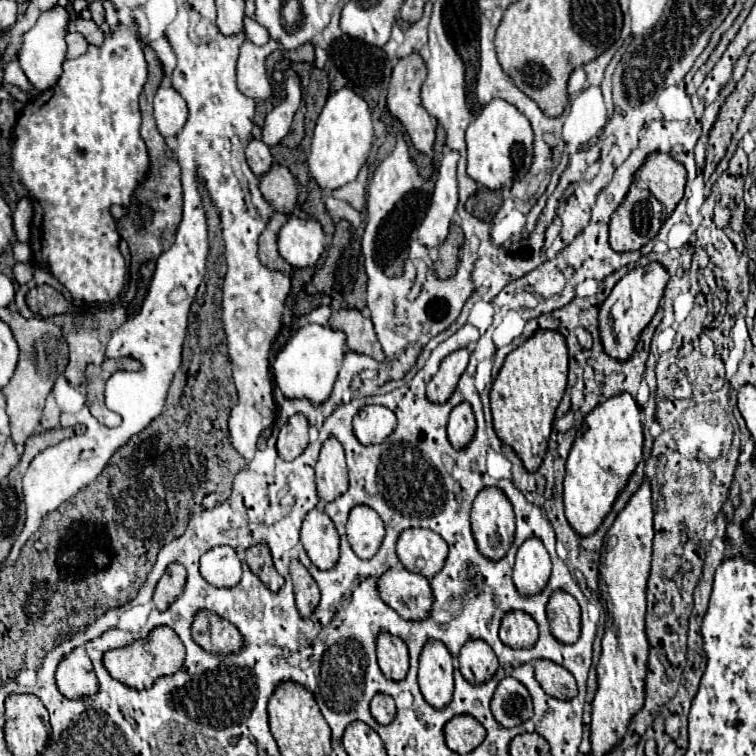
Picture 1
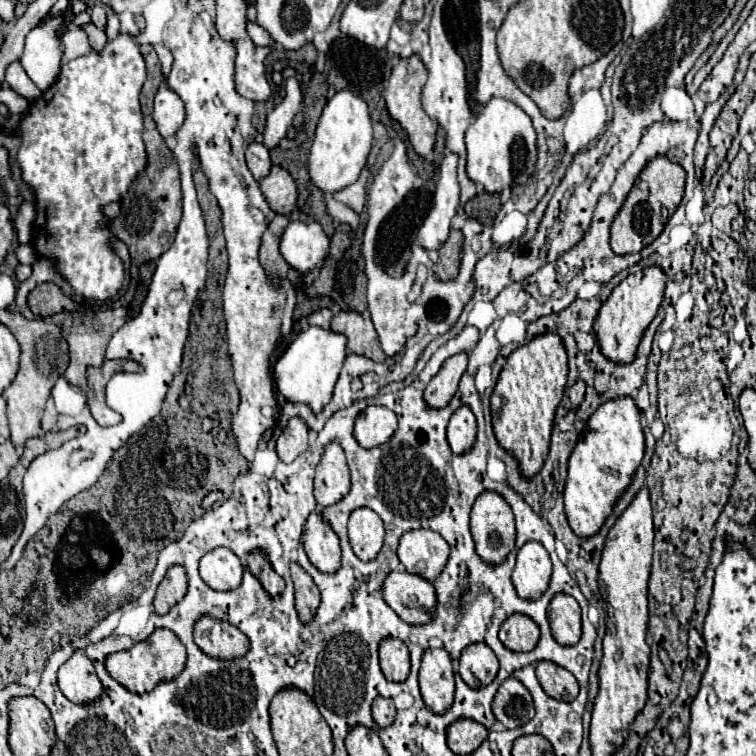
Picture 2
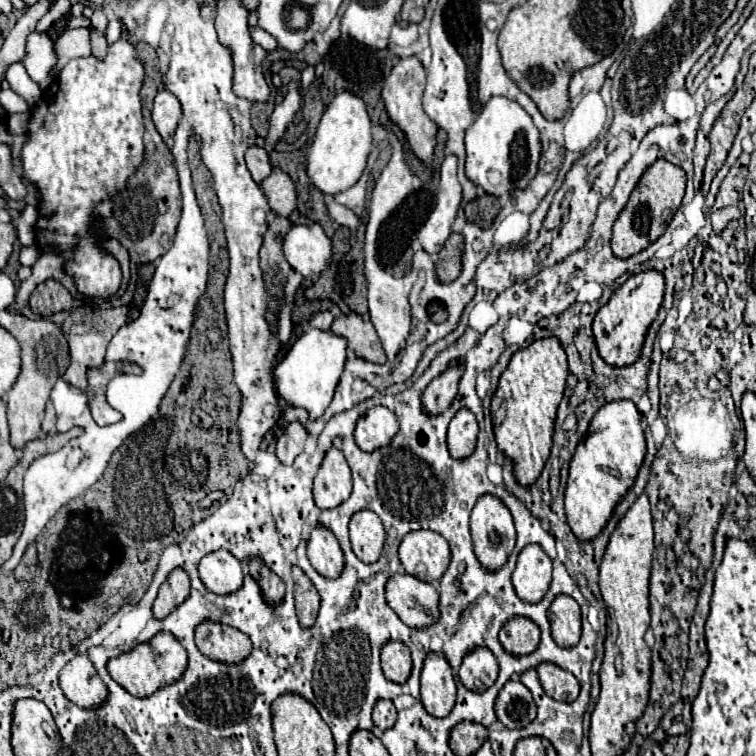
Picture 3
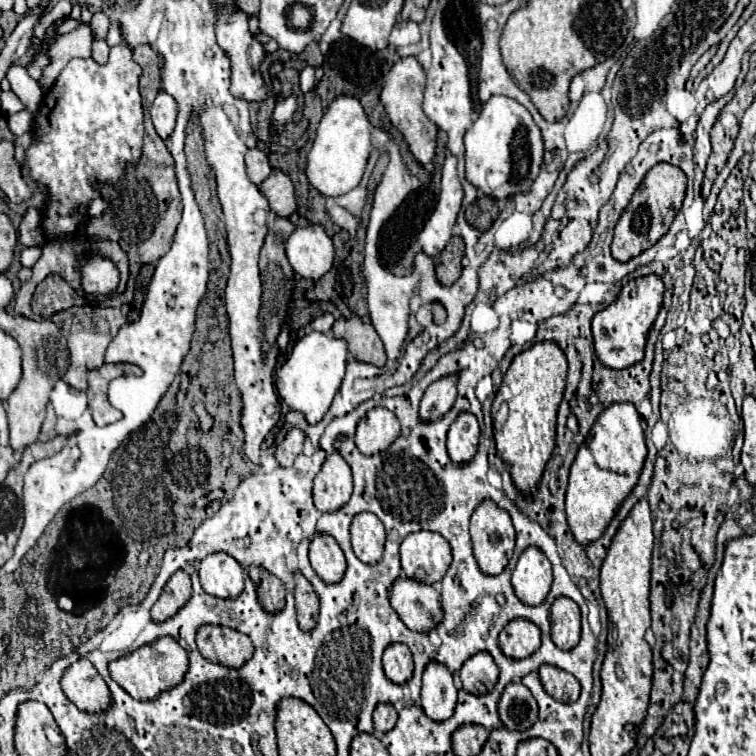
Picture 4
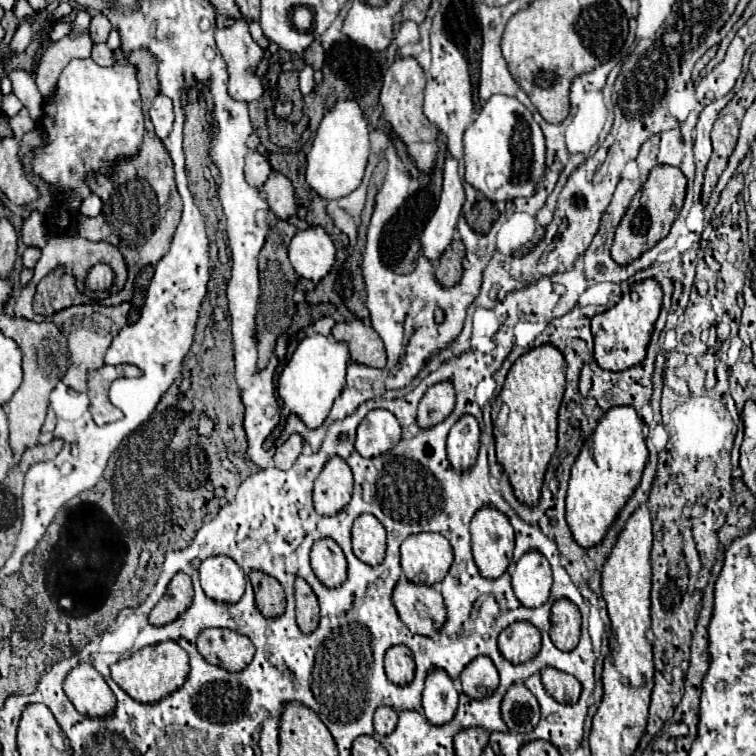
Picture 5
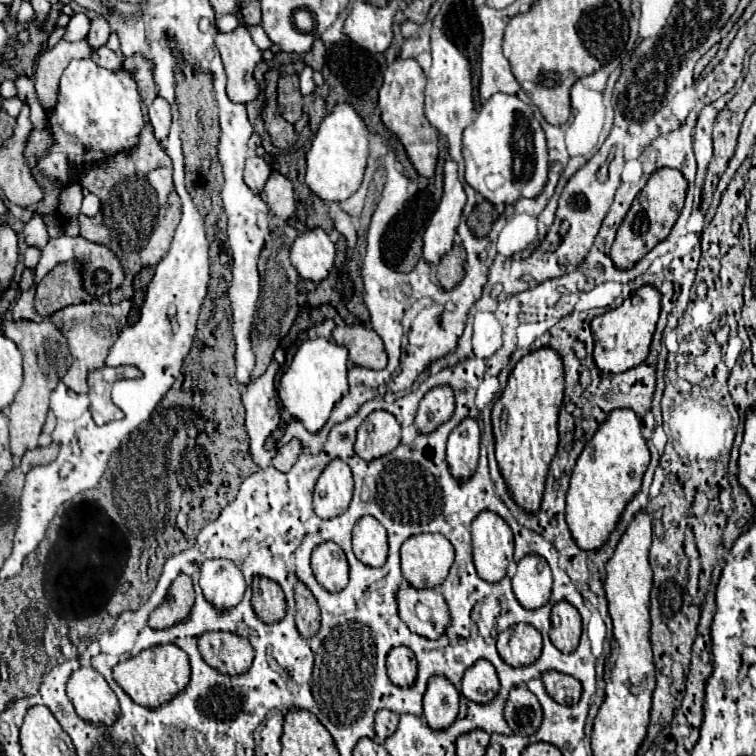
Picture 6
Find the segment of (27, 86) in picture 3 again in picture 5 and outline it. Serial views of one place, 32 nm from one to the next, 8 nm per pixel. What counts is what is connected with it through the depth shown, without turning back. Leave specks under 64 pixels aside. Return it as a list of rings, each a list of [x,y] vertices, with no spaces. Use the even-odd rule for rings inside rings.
[[[16,70],[10,74],[12,86],[14,86],[14,94],[18,96],[18,100],[30,110],[30,118],[34,120],[36,128],[40,128],[40,112],[42,112],[42,96],[32,80],[30,74]]]

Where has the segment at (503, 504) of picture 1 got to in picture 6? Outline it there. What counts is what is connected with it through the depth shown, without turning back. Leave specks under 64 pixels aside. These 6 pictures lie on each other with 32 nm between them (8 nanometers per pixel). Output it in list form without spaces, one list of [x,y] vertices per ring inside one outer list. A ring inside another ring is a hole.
[[[482,512],[472,522],[474,566],[482,580],[500,582],[512,562],[514,536],[508,524],[494,512]]]

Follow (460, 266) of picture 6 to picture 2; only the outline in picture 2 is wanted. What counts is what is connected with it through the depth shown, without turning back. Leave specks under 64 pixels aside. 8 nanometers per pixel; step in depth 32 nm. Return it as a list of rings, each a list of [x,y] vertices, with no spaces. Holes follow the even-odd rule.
[[[452,230],[448,240],[440,246],[438,262],[434,264],[434,272],[442,282],[454,280],[460,272],[460,252],[462,252],[464,236],[460,230]]]

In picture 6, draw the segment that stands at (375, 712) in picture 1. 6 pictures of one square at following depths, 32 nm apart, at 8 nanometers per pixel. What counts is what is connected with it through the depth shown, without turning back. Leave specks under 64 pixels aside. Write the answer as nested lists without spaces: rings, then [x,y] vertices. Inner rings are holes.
[[[380,710],[376,714],[376,740],[380,744],[384,744],[384,740],[396,732],[396,728],[398,728],[398,714],[396,712]]]

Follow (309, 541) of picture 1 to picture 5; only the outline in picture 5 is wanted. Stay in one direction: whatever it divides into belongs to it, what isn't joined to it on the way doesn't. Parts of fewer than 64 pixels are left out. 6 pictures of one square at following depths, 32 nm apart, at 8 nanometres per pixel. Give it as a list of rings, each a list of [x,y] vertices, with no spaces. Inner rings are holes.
[[[326,538],[316,542],[312,546],[310,562],[316,578],[326,588],[340,588],[340,584],[344,584],[348,576],[348,564],[342,548],[334,540]]]

